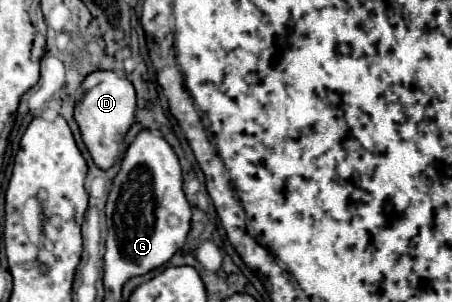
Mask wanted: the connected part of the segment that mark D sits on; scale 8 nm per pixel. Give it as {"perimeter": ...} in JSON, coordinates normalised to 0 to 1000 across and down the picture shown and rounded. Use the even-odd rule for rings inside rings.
{"perimeter":[[[208,235],[186,262],[181,328],[168,341],[164,394],[177,421],[186,480],[195,487],[208,540],[221,560],[239,560],[252,546],[265,500],[265,474],[288,414],[296,407],[296,368],[301,368],[301,301],[274,242]]]}

